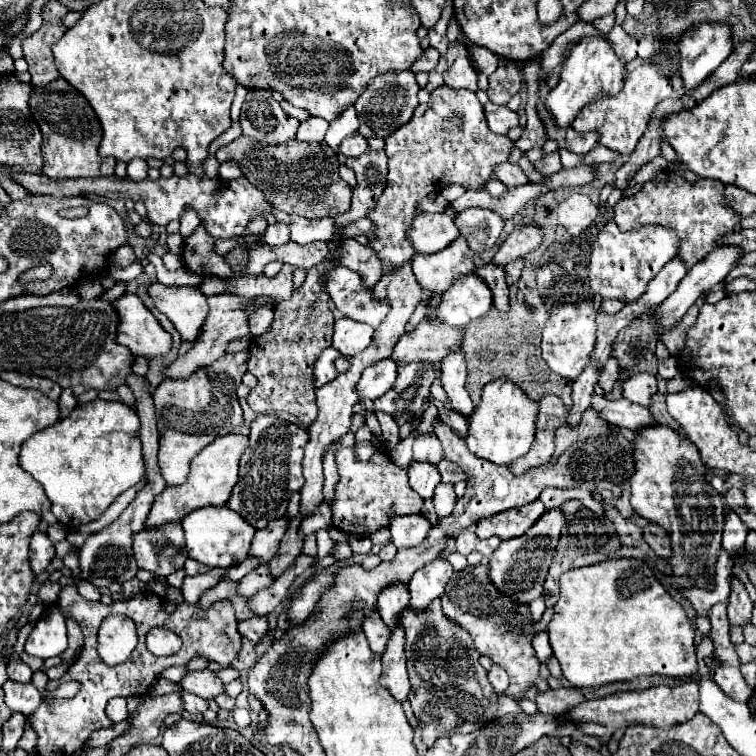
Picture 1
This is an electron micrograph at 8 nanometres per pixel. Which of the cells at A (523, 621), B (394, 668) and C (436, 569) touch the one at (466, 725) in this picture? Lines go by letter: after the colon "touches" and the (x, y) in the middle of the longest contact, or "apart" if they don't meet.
A: touches (460, 626)
B: touches (405, 661)
C: touches (423, 608)

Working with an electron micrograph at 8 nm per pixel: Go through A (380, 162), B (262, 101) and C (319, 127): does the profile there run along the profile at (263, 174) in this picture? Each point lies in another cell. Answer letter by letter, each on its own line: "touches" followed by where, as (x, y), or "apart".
A: touches (349, 205)
B: touches (267, 143)
C: touches (308, 142)

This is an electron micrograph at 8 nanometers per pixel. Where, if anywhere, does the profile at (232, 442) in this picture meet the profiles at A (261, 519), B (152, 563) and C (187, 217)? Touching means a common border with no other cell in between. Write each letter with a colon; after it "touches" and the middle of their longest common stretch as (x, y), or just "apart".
A: touches (238, 469)
B: touches (162, 524)
C: apart

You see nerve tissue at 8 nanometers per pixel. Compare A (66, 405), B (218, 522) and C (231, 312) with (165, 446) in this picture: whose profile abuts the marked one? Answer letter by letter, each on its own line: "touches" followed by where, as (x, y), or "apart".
A: apart
B: apart
C: touches (195, 370)

